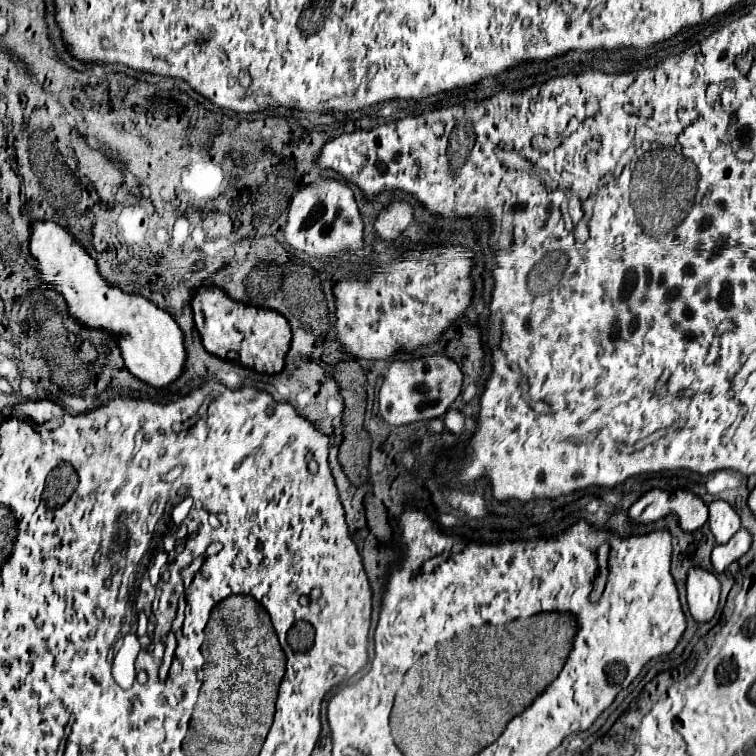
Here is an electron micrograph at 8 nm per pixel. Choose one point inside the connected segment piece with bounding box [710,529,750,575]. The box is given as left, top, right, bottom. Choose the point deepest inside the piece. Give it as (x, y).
(723, 555)

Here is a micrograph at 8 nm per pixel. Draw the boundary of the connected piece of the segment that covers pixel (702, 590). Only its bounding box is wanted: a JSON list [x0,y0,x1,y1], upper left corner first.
[686,569,720,623]

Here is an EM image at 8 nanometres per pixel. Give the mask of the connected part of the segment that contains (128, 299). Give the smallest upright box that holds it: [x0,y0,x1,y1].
[30,221,188,389]

